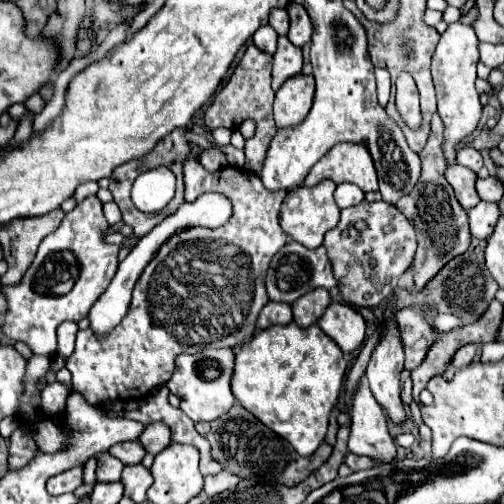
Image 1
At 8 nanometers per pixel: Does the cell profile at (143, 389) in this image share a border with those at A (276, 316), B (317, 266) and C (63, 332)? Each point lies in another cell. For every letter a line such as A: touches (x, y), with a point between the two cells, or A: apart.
A: touches (259, 315)
B: touches (268, 269)
C: touches (74, 344)

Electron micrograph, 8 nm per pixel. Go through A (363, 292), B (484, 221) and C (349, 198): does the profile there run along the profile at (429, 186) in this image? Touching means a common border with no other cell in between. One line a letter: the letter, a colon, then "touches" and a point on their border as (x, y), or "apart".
A: touches (414, 229)
B: touches (468, 224)
C: apart

